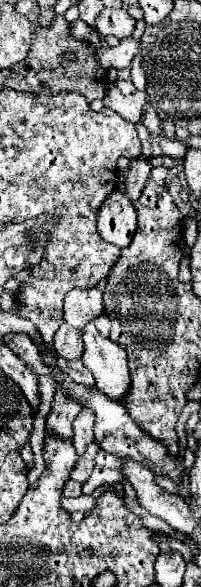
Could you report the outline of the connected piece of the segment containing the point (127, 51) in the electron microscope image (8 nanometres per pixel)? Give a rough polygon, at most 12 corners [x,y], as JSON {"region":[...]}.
{"region":[[132,38],[114,48],[98,48],[96,62],[108,68],[128,68],[140,44]]}

